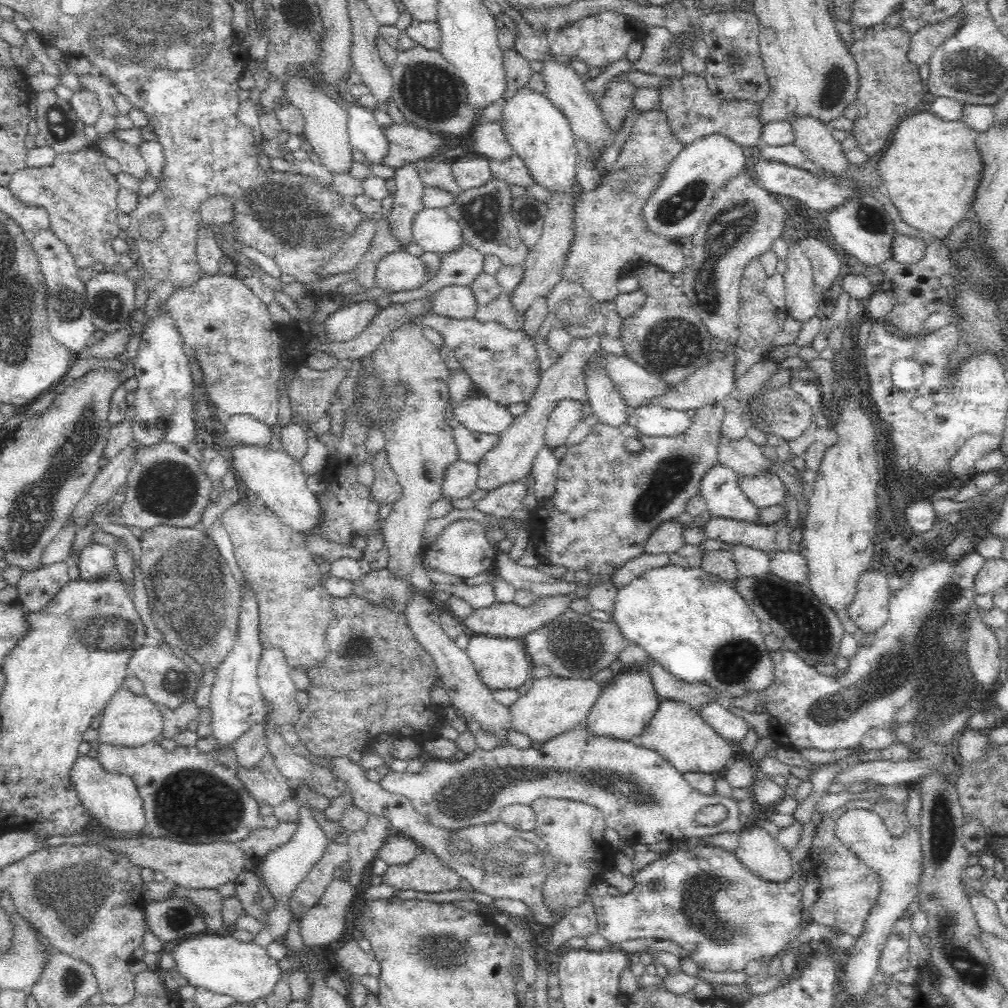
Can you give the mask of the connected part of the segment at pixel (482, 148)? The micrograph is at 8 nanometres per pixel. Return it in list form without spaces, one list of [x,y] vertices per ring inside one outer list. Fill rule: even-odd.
[[[477,121],[472,127],[472,150],[484,155],[489,161],[504,162],[515,152],[508,142],[501,123]]]

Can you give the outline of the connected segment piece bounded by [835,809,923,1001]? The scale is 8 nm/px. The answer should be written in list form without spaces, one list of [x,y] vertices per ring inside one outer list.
[[[848,809],[835,822],[839,841],[847,846],[868,868],[871,868],[880,883],[880,894],[866,920],[862,935],[847,952],[850,955],[844,967],[846,992],[852,999],[866,1001],[874,994],[872,978],[878,971],[881,951],[895,923],[903,917],[908,906],[917,900],[922,874],[922,849],[920,827],[908,824],[900,836],[890,836],[879,814],[866,809]]]

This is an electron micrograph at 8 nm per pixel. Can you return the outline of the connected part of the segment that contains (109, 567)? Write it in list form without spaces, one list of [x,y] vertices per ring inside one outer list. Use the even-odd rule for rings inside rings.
[[[91,543],[79,553],[77,565],[84,582],[104,582],[106,578],[118,575],[115,552],[108,546]]]

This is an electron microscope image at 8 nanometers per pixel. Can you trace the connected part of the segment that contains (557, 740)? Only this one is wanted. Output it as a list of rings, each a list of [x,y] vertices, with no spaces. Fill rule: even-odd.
[[[584,720],[579,722],[576,726],[573,726],[570,730],[565,730],[555,736],[554,738],[550,739],[548,742],[544,742],[544,744],[540,745],[540,748],[534,749],[533,747],[527,749],[520,749],[514,747],[512,744],[507,744],[506,746],[500,746],[500,748],[494,748],[494,750],[482,750],[481,748],[476,747],[475,749],[471,750],[471,753],[460,754],[455,758],[450,759],[439,759],[439,758],[432,758],[428,759],[427,761],[423,762],[422,770],[416,773],[409,773],[407,771],[402,772],[394,772],[389,771],[385,774],[384,778],[379,781],[382,790],[386,790],[386,792],[401,794],[410,800],[412,803],[413,808],[416,809],[416,812],[423,818],[424,822],[427,822],[430,826],[434,828],[439,828],[440,830],[462,830],[462,828],[469,828],[472,826],[480,826],[483,824],[492,824],[499,820],[500,811],[507,806],[510,805],[517,805],[517,804],[525,804],[531,805],[534,802],[535,798],[540,797],[554,797],[554,798],[567,798],[573,801],[584,802],[586,804],[595,806],[596,809],[599,810],[599,813],[603,816],[603,821],[605,822],[605,826],[607,828],[614,828],[616,832],[618,832],[619,836],[622,840],[630,844],[640,843],[643,845],[647,844],[654,844],[656,842],[669,842],[672,844],[673,842],[678,841],[679,839],[696,837],[698,839],[703,840],[712,840],[712,838],[716,838],[716,836],[720,836],[720,834],[739,834],[743,829],[744,825],[738,819],[738,814],[740,814],[740,810],[738,809],[738,804],[734,801],[732,796],[722,796],[716,794],[702,794],[698,789],[692,787],[685,779],[682,777],[682,773],[678,772],[668,762],[666,759],[662,758],[658,753],[654,752],[654,750],[647,749],[646,747],[640,745],[636,746],[636,744],[632,744],[630,739],[621,739],[621,738],[614,738],[612,735],[598,735],[592,733],[590,729],[588,729],[588,721]],[[715,804],[722,804],[728,810],[728,816],[726,816],[725,820],[722,822],[714,825],[700,825],[694,821],[696,814],[704,807],[710,806]]]

